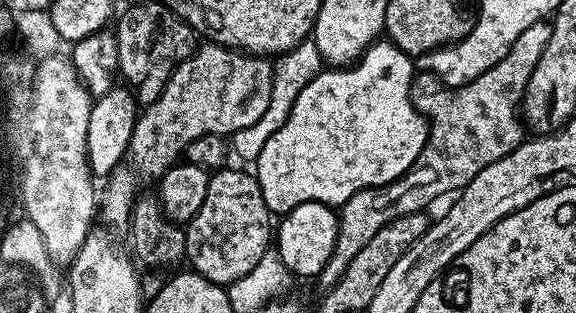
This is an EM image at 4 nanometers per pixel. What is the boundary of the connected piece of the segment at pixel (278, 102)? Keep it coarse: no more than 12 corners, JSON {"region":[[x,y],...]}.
{"region":[[314,38],[273,61],[271,100],[232,136],[248,164],[285,123],[301,88],[324,68]]}

